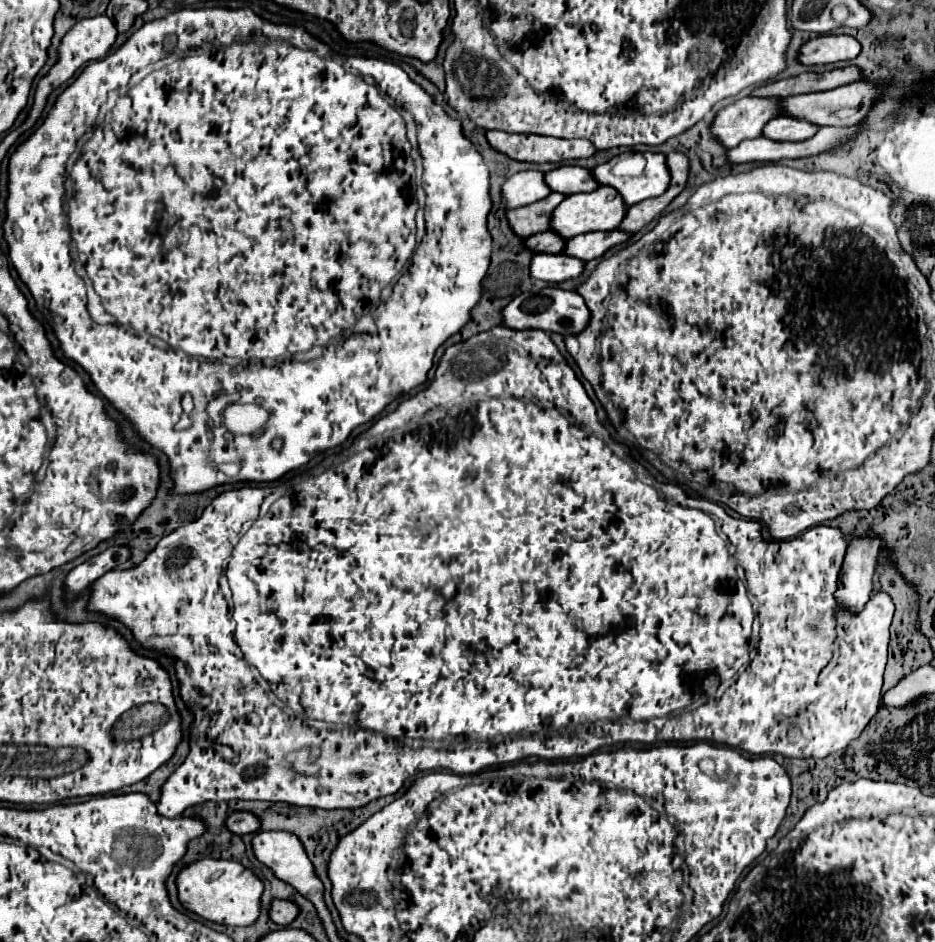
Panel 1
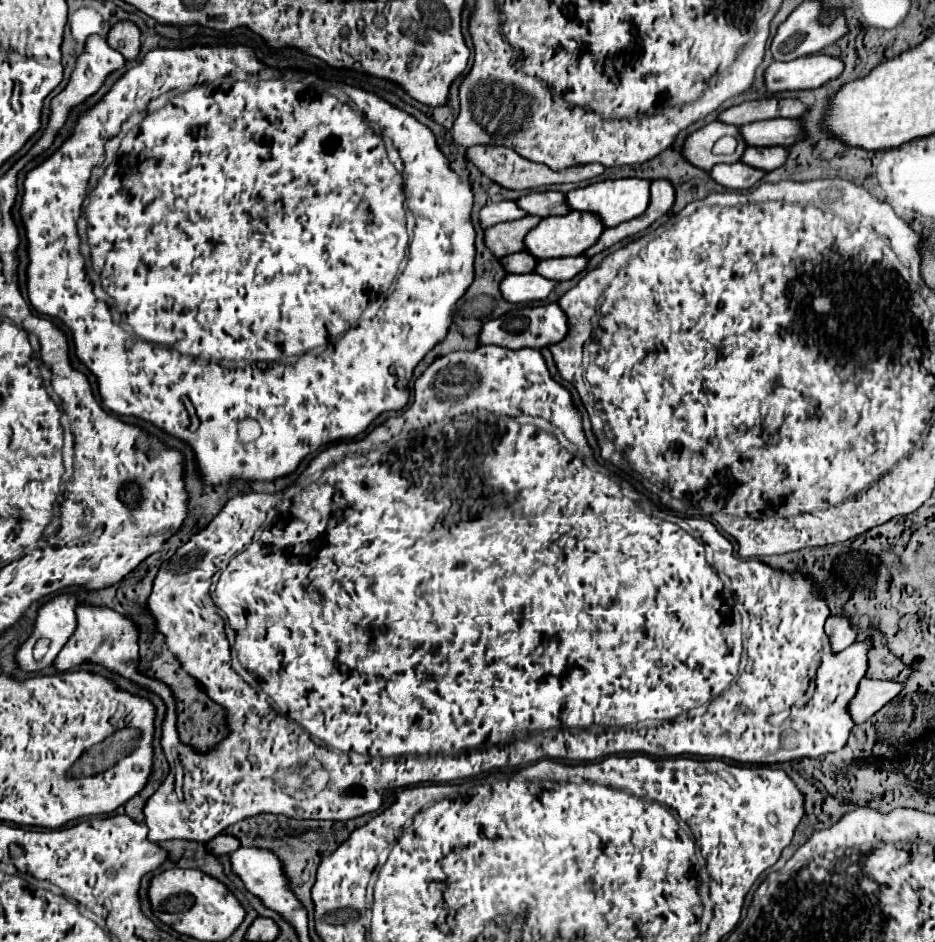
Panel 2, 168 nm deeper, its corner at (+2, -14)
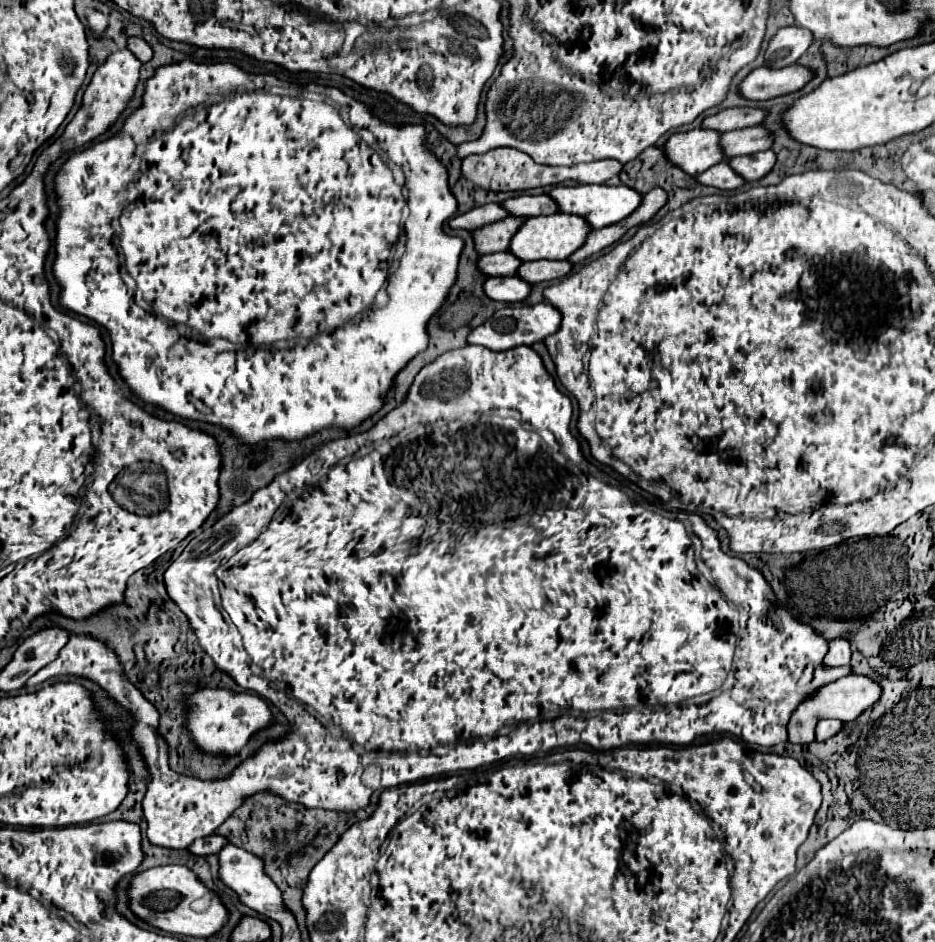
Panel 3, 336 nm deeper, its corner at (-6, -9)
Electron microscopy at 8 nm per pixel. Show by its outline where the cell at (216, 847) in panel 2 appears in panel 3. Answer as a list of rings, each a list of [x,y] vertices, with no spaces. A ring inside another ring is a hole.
[[[209,835],[209,837],[205,837],[205,839],[197,839],[191,847],[189,847],[189,851],[191,853],[195,853],[195,855],[213,855],[213,853],[219,853],[225,845],[227,845],[229,841],[225,839],[225,837],[221,837],[221,835]]]

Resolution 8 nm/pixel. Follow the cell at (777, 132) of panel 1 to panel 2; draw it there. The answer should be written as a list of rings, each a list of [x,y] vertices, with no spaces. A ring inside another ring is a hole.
[[[747,148],[741,156],[741,162],[757,170],[771,172],[783,166],[785,158],[787,158],[787,148]]]

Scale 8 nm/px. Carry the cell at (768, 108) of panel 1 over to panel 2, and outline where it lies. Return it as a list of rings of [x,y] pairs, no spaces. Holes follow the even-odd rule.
[[[711,122],[707,126],[703,126],[701,130],[693,132],[687,136],[683,148],[681,148],[681,154],[685,160],[689,160],[689,164],[693,164],[695,168],[701,168],[705,172],[709,172],[715,164],[733,164],[733,162],[739,162],[743,150],[745,150],[745,144],[737,144],[737,150],[729,156],[715,156],[711,152],[713,144],[721,138],[721,136],[735,136],[737,134],[737,126],[729,126],[729,124],[721,124],[721,122]]]

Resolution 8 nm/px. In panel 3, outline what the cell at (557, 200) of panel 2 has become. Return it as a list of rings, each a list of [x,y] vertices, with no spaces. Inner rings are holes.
[[[517,195],[501,203],[511,215],[553,215],[559,211],[557,203],[549,195]]]

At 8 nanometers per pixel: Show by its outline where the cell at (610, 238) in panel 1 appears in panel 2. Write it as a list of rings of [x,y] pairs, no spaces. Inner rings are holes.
[[[573,256],[573,258],[551,258],[551,260],[539,260],[535,272],[547,280],[571,280],[579,272],[583,272],[587,266],[585,256]]]

